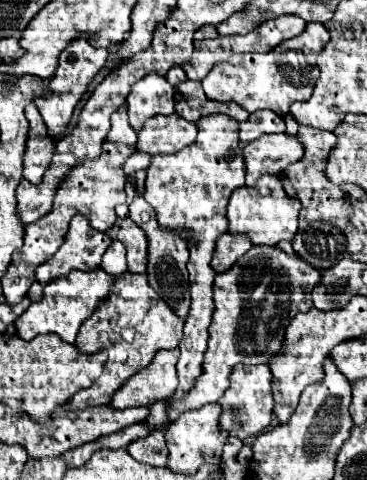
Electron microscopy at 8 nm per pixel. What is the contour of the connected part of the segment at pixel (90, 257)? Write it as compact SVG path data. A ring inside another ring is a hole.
M75 215L75 217L71 219L69 231L67 231L67 235L65 235L65 243L59 247L59 251L57 251L49 261L45 261L41 267L37 267L35 283L33 283L31 289L29 289L31 301L37 301L37 299L41 297L41 291L43 291L45 283L49 283L49 279L65 277L65 275L69 275L69 271L73 271L73 269L89 271L89 269L93 269L93 267L99 267L101 257L103 257L103 253L107 251L109 245L111 245L111 237L109 237L107 233L95 231L83 215Z

